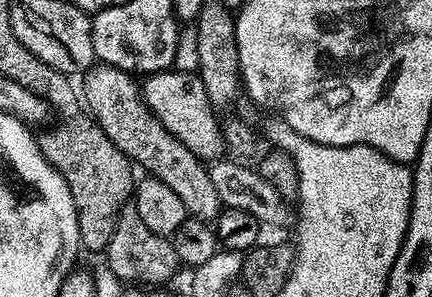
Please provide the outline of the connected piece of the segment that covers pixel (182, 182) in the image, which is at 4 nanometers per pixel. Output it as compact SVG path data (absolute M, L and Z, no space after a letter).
M96 63L82 74L81 81L81 101L86 112L101 127L101 131L113 139L116 147L138 168L140 165L144 174L166 183L181 198L181 203L185 203L187 214L208 223L214 222L224 203L217 195L217 187L213 187L208 166L193 155L193 151L189 151L177 135L169 132L157 115L153 115L137 86L136 78L111 65Z

